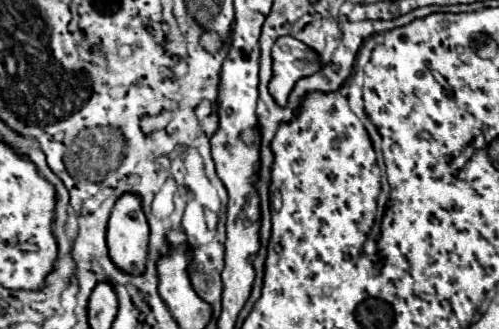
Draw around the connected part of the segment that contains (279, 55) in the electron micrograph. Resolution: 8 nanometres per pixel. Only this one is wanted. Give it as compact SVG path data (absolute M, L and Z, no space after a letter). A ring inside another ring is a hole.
M290 35L279 37L271 49L273 79L269 81L269 93L281 107L285 107L295 81L317 71L315 63L305 63L305 67L297 67L297 61L307 59L305 51L307 47L297 45L297 39Z

